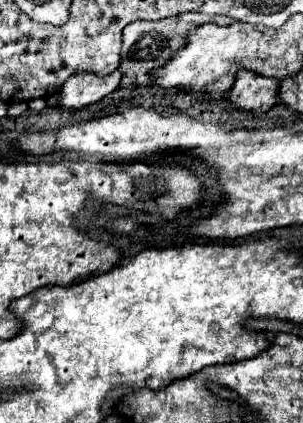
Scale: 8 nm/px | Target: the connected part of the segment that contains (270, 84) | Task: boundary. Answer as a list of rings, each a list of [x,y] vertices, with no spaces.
[[[240,68],[230,90],[230,100],[240,110],[266,112],[278,100],[278,80],[264,78],[252,70]]]

